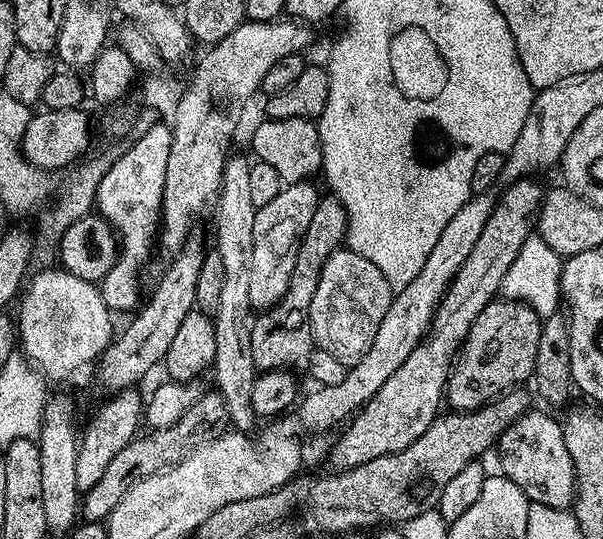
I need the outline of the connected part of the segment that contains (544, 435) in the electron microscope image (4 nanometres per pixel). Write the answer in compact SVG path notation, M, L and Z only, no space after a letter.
M529 410L513 421L497 441L502 475L508 476L531 504L570 509L575 503L575 467L565 446L563 424L547 412Z

